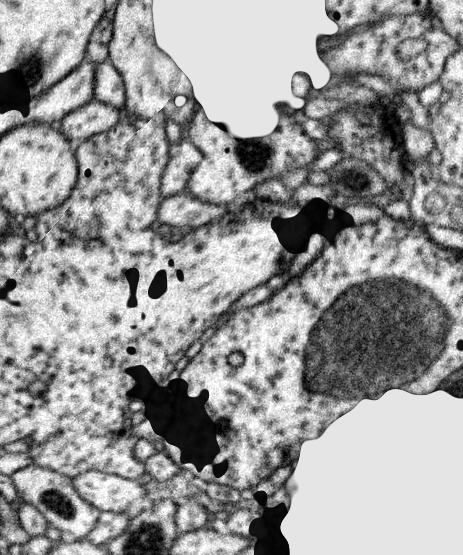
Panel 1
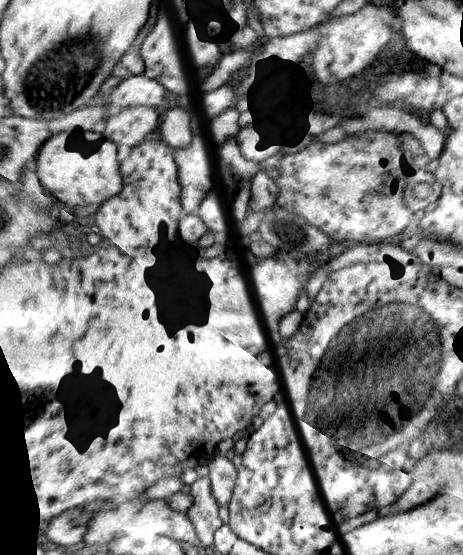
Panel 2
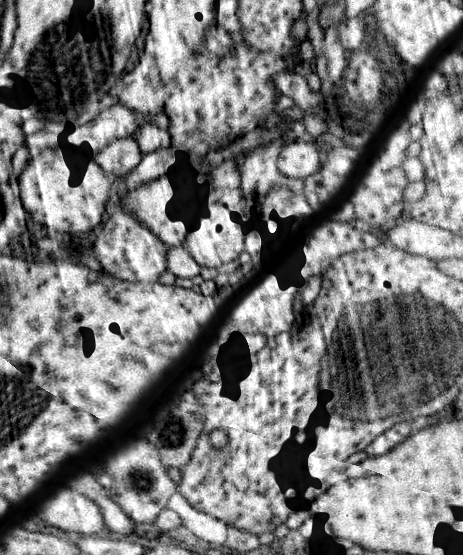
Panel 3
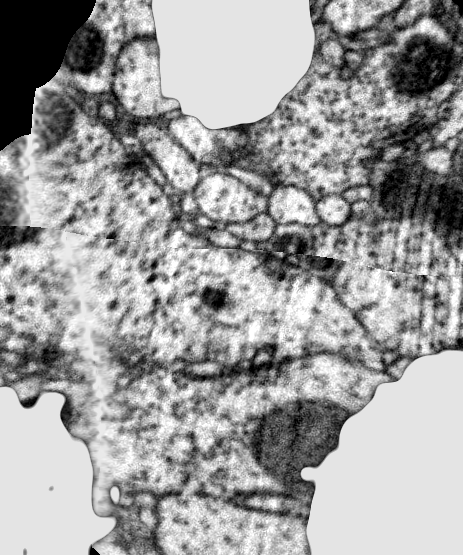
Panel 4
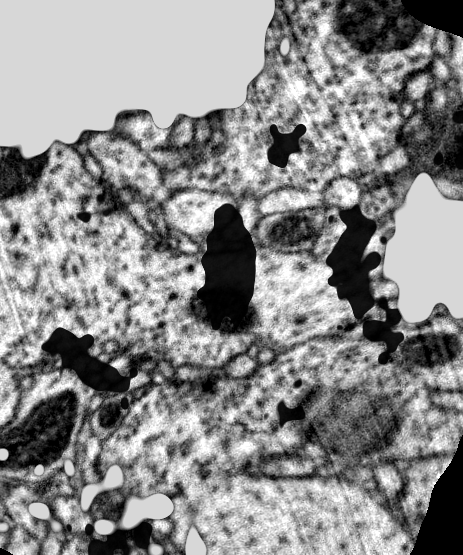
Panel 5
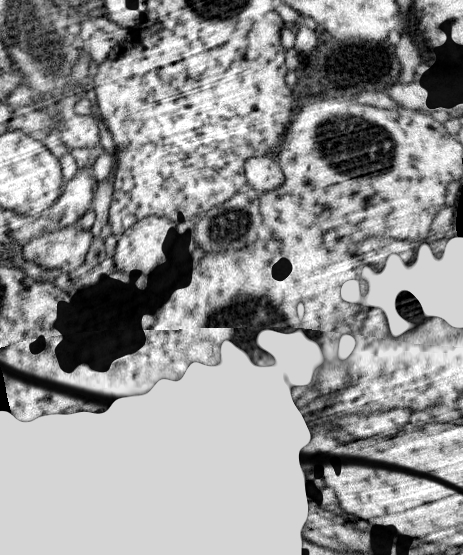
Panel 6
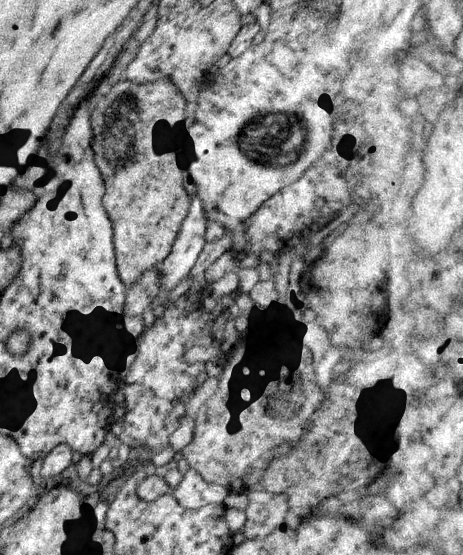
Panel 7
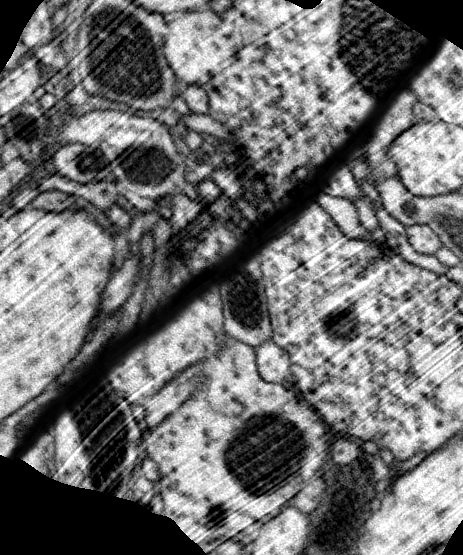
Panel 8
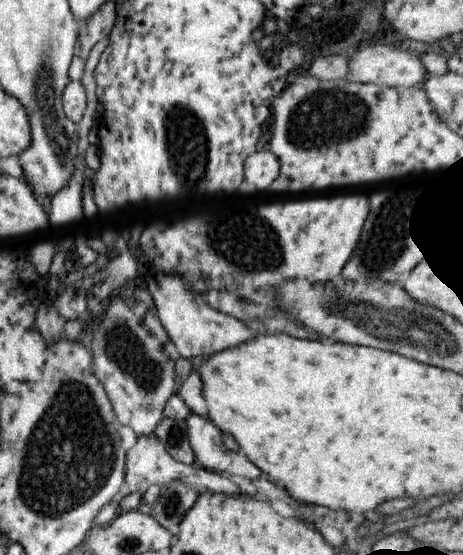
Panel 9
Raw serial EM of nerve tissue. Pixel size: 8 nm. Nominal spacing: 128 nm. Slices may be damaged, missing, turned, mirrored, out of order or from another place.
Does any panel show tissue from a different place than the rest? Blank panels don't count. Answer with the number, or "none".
7

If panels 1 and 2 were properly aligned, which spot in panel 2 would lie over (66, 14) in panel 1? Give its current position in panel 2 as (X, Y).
(92, 39)

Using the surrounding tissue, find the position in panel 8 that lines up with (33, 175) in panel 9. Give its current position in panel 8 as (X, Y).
(381, 159)

